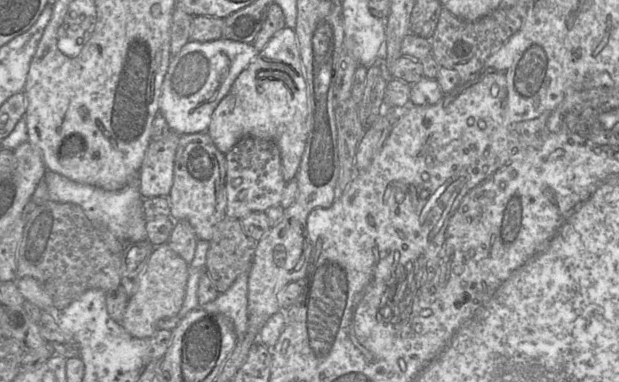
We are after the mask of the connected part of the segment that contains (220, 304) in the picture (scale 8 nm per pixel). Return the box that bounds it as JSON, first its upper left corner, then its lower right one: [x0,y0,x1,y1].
[199,269,249,338]

